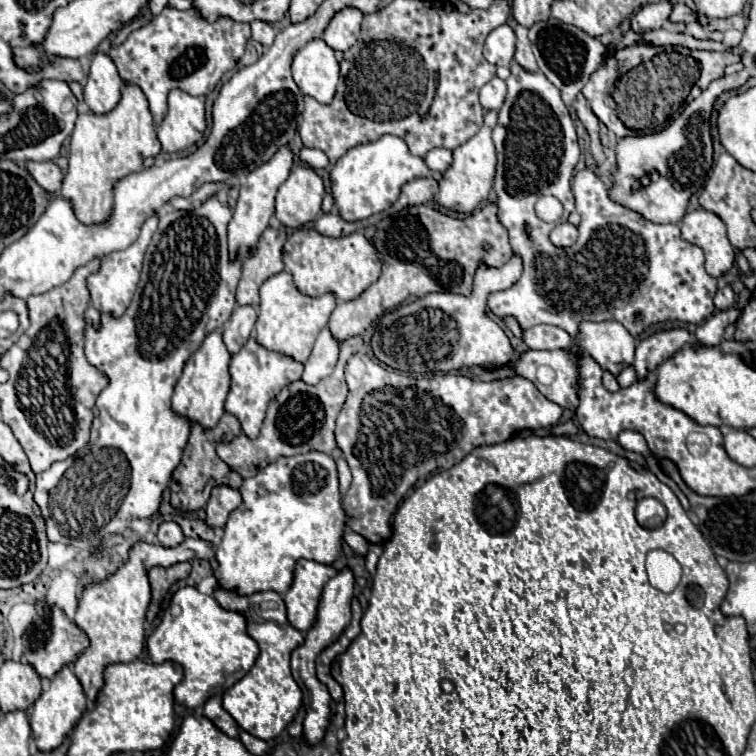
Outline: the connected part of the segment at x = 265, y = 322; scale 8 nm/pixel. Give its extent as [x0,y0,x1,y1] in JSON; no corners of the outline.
[256,271,336,363]

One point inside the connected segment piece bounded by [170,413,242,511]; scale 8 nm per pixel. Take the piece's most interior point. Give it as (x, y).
(201, 469)

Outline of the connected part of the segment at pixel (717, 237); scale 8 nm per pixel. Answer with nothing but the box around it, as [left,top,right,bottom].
[680,209,736,277]

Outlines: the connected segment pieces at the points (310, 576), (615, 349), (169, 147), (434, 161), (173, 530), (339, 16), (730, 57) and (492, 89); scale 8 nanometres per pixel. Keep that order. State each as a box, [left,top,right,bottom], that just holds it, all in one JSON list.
[[284,559,338,633],[572,321,636,377],[156,89,206,153],[426,149,452,173],[158,521,184,545],[322,7,364,51],[690,51,740,89],[480,77,506,111]]

